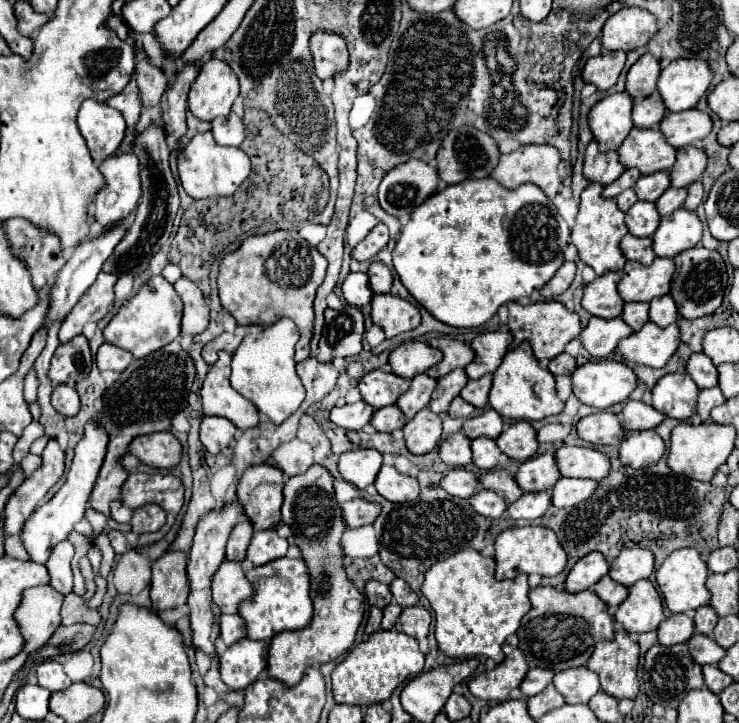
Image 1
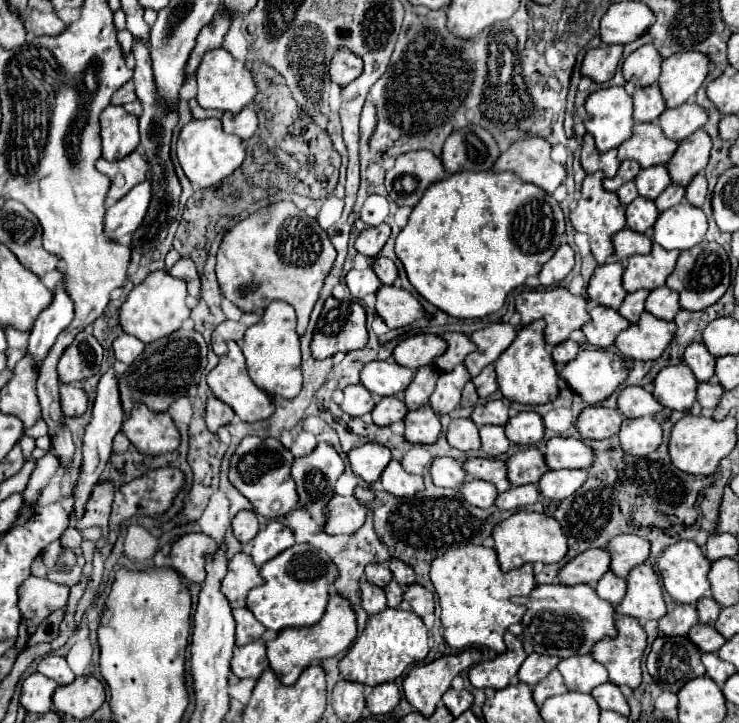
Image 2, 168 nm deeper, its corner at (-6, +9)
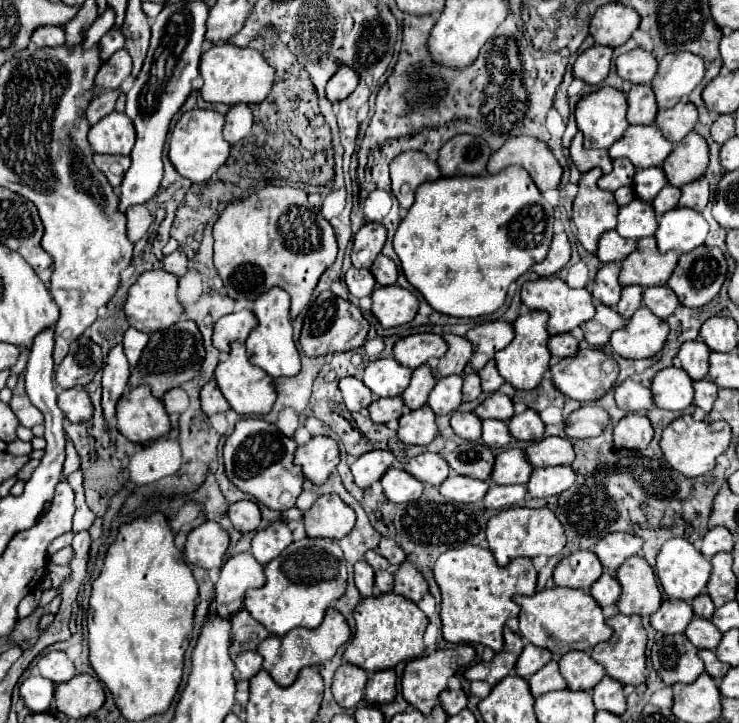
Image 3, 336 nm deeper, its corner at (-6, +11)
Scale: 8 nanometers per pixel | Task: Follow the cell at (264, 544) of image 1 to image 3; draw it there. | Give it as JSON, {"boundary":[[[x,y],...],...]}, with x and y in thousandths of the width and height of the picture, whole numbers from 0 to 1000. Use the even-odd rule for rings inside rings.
{"boundary":[[[368,722],[341,744],[341,766],[352,780],[363,780],[395,750],[395,736],[384,722]]]}

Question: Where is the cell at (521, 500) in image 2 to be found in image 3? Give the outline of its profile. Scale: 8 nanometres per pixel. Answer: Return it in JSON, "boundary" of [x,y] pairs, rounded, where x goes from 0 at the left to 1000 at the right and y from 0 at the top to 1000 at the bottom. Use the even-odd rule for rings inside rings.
{"boundary":[[[666,672],[658,686],[655,686],[655,700],[658,703],[687,703],[687,700],[698,700],[709,692],[712,686],[712,675],[709,672]]]}

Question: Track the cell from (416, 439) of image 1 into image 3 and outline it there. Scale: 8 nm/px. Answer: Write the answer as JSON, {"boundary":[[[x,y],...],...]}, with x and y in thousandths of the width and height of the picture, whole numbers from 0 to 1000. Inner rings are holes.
{"boundary":[[[571,562],[568,567],[552,570],[539,581],[539,606],[547,614],[582,614],[593,603],[593,592],[587,584],[587,570],[582,562]]]}

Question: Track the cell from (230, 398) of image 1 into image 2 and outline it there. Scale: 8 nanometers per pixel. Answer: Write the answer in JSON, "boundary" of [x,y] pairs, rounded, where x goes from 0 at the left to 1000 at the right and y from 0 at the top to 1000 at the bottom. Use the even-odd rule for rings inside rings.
{"boundary":[[[309,473],[309,490],[298,492],[298,501],[290,512],[284,512],[281,517],[281,534],[287,539],[287,548],[292,548],[295,553],[300,553],[303,559],[309,559],[319,575],[330,584],[349,584],[357,578],[365,578],[371,573],[371,556],[363,545],[357,545],[352,537],[346,537],[333,515],[333,503],[330,503],[330,492],[327,484],[319,473]]]}

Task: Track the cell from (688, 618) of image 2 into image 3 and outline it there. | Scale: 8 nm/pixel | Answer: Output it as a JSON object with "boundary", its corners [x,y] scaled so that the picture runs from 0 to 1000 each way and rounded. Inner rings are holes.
{"boundary":[[[901,830],[880,852],[880,863],[893,877],[920,877],[928,871],[928,866],[934,863],[936,855],[939,855],[939,846],[931,833]]]}

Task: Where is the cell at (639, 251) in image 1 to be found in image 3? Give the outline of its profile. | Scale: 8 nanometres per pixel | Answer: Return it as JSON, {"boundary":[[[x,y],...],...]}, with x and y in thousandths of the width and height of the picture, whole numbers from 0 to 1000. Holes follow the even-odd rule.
{"boundary":[[[825,318],[812,326],[806,354],[812,357],[812,362],[842,362],[858,346],[861,346],[858,332],[842,329],[834,318]]]}

